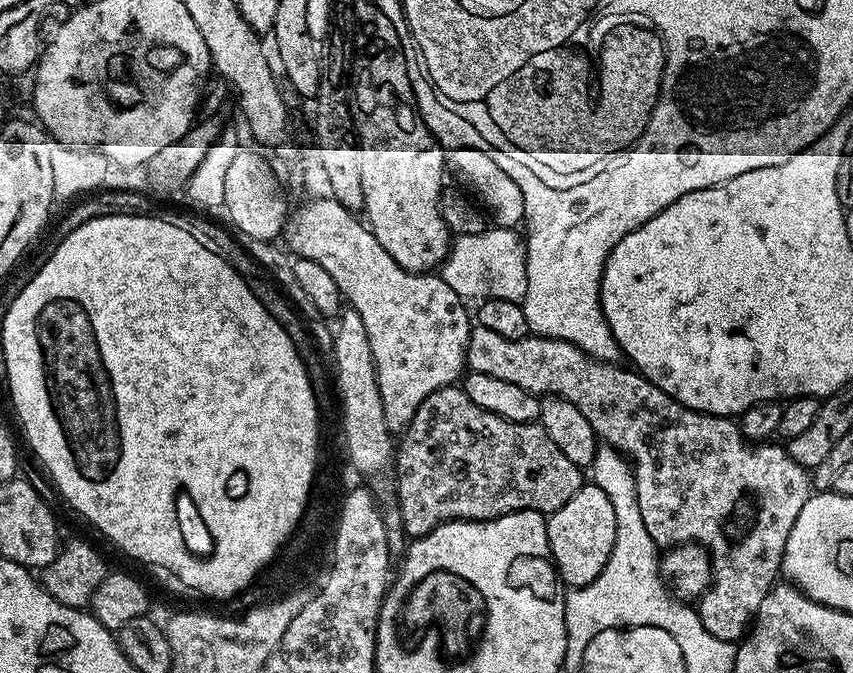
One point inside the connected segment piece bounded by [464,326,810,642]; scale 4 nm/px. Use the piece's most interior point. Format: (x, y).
(695, 477)

